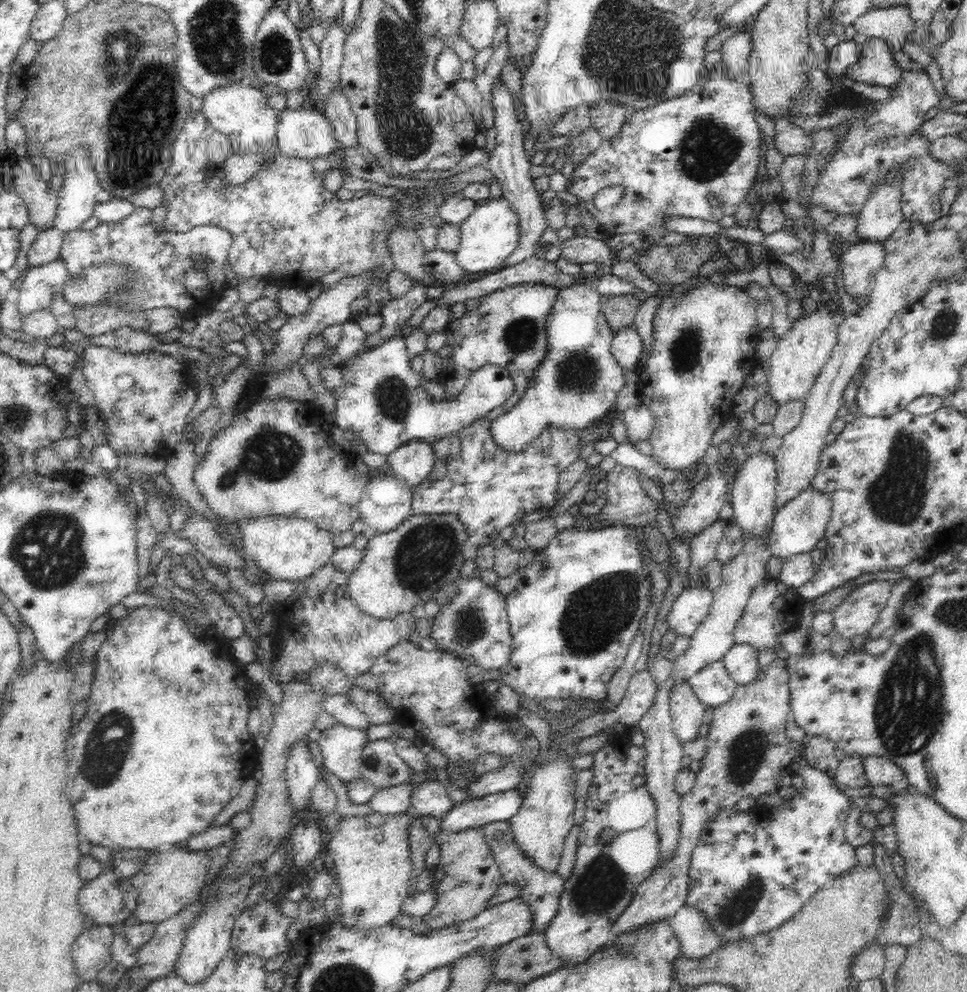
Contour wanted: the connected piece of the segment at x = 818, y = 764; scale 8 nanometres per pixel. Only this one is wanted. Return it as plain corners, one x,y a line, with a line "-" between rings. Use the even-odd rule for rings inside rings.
824,734
809,737
804,756
806,763
824,771
828,776
836,776
839,765
836,748
834,742

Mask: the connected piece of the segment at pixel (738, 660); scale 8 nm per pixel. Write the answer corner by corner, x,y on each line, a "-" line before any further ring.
735,643
722,659
737,685
754,683
762,670
758,664
758,650
750,644

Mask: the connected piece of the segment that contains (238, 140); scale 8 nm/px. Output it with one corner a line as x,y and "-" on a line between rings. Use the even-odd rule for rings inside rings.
240,81
232,82
226,86
218,86
210,94
206,94
201,112
216,131
232,140
235,151
244,153
247,150
257,149
262,153
275,144
279,124
278,113
268,106
267,99
268,96
256,83
246,86

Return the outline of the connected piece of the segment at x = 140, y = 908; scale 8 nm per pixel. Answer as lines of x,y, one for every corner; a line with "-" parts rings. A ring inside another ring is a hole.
182,846
150,852
142,868
130,878
139,891
136,908
123,924
159,923
179,913
188,903
198,898
210,870
210,851
190,851

